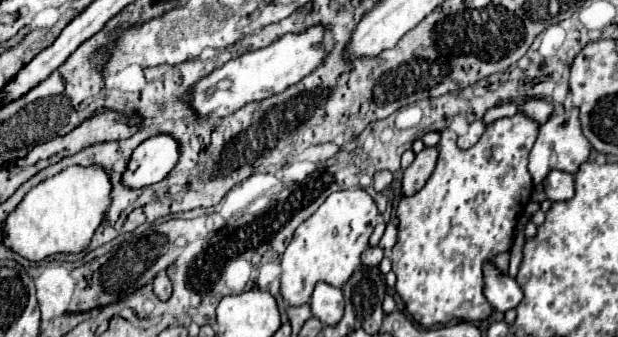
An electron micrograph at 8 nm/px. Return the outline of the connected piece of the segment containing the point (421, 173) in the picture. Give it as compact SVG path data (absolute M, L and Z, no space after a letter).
M436 146L424 148L420 154L416 154L416 160L404 170L402 194L410 196L410 194L418 192L426 184L430 174L434 172L436 162L438 162L438 148Z

